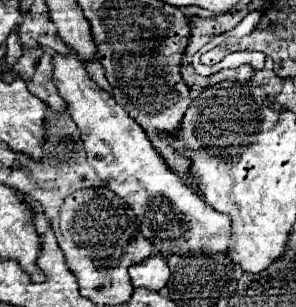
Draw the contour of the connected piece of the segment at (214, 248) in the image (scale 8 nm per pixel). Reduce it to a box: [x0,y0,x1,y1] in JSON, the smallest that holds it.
[52,50,230,254]

